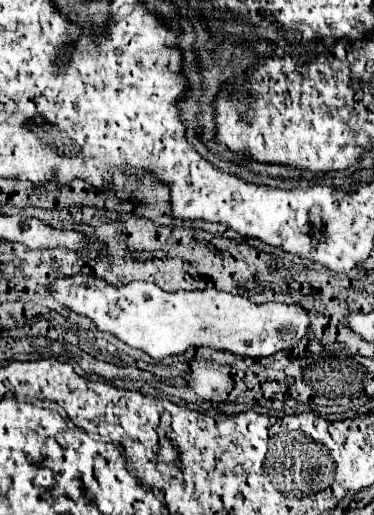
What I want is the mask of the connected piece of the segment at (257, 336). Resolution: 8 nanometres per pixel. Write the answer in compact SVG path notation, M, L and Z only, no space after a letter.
M76 273L50 281L48 291L60 305L92 319L100 331L118 337L134 349L142 349L154 361L182 355L192 345L224 349L244 357L270 357L282 349L292 349L308 327L308 315L300 305L254 305L242 295L216 289L168 293L154 283L138 281L112 287L100 277Z

